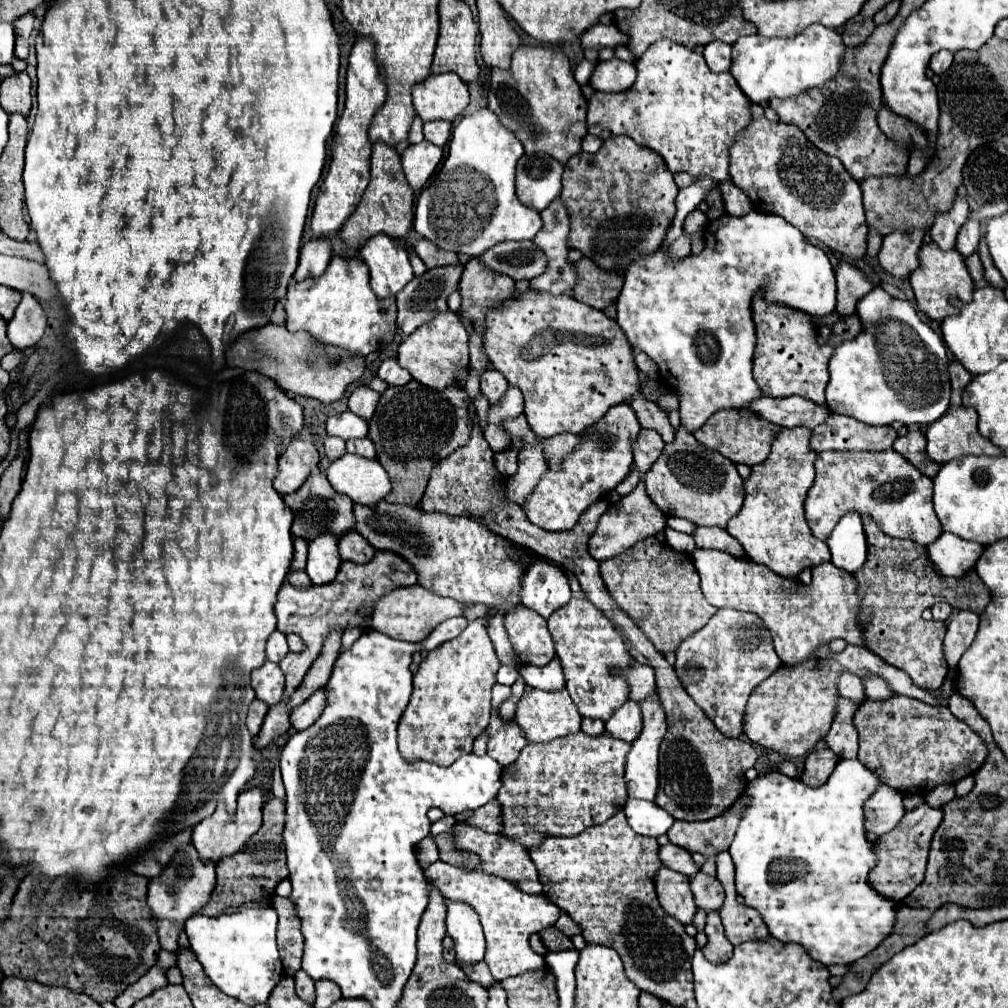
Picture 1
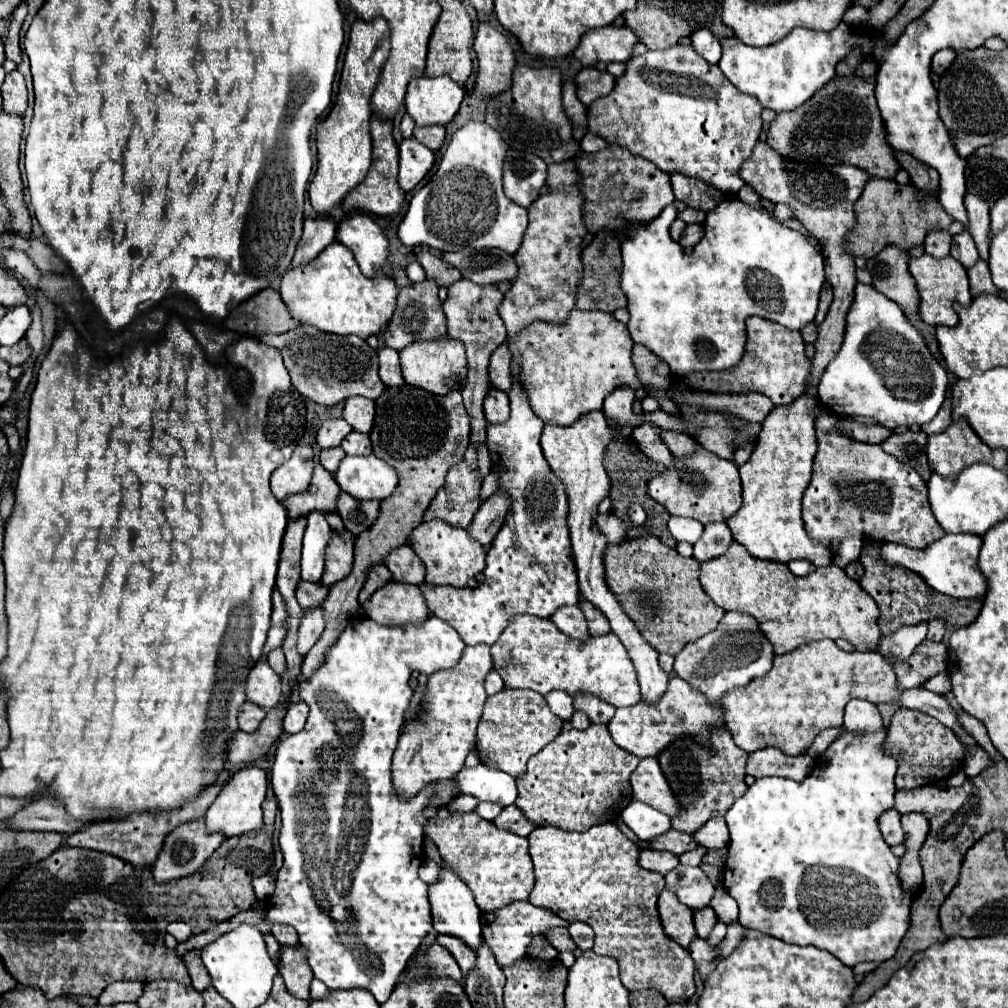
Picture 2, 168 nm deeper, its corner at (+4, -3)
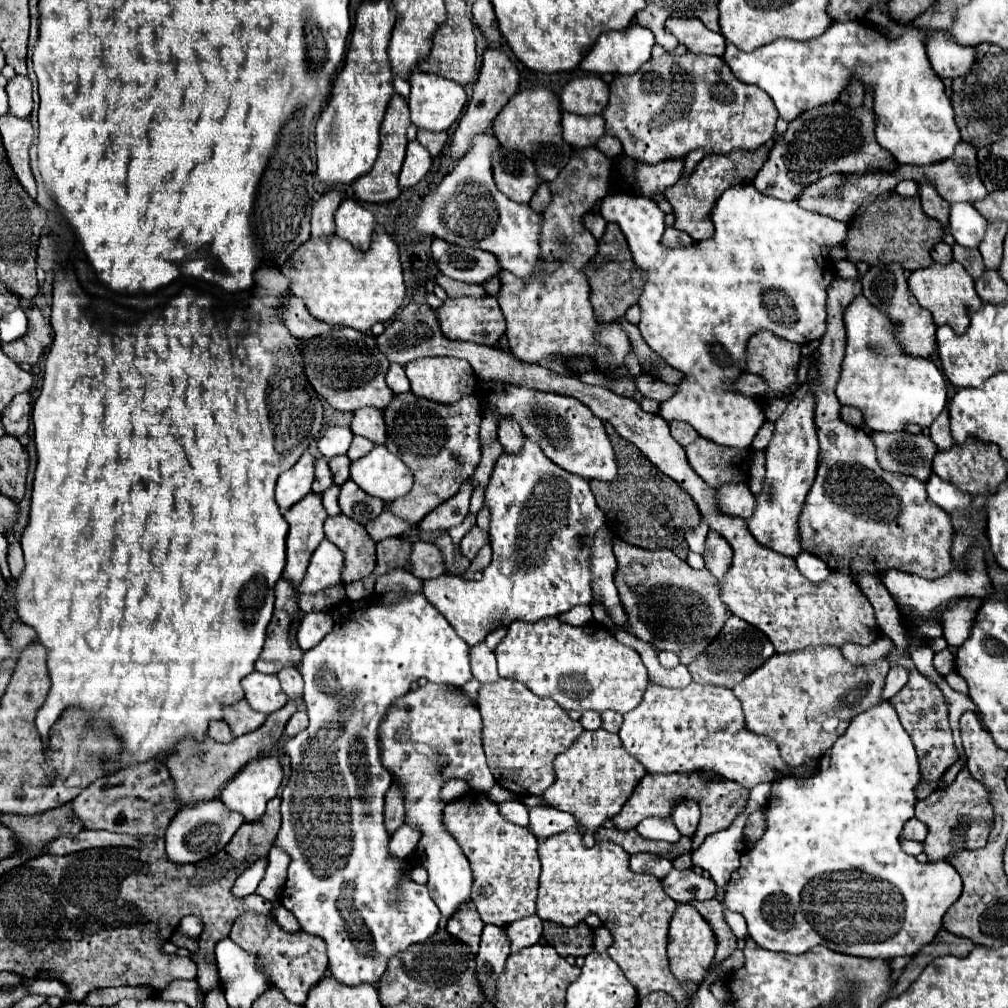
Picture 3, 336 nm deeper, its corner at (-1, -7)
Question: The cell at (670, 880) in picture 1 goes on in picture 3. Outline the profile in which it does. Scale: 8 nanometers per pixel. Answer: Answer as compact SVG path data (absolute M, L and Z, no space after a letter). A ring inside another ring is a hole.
M678 903L670 923L670 937L668 937L668 959L674 977L682 983L700 985L702 977L706 977L706 969L714 961L714 953L716 953L716 941L708 921L704 921L690 903Z

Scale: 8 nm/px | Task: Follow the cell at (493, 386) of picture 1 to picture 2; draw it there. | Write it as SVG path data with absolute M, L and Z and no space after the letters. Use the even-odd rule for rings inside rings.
M491 387L489 393L485 395L483 411L485 411L487 421L491 421L491 423L505 421L509 417L509 397L507 397L507 393Z

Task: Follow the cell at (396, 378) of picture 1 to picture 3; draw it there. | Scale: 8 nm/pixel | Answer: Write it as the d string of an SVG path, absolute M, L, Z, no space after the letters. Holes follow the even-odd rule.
M390 363L388 373L386 373L386 383L388 383L388 387L390 387L396 395L410 391L410 381L408 381L408 377L406 377L402 365Z

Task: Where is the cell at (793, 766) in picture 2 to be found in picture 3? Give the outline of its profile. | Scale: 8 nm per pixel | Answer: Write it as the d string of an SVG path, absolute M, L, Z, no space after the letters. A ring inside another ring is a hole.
M690 683L680 689L668 689L658 685L648 685L642 703L624 715L620 729L620 739L626 751L636 757L648 773L690 773L690 771L714 771L716 775L736 781L746 789L758 783L778 781L790 771L778 753L778 745L762 735L754 735L746 729L742 703L736 699L732 689Z

